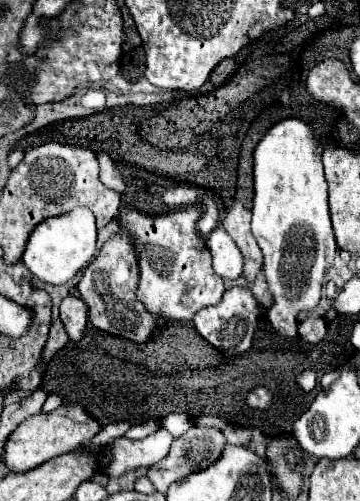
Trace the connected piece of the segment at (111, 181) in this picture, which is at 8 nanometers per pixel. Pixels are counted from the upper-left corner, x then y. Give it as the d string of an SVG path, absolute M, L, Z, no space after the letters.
M105 153L99 155L99 165L101 165L101 173L99 173L101 183L103 183L105 187L117 191L117 193L123 193L123 191L125 191L125 181L123 181L123 177L119 175L119 171L115 169L113 161L111 161Z

